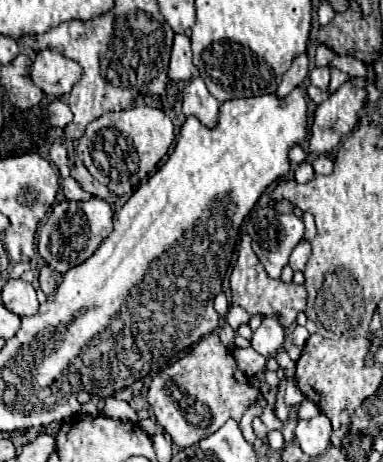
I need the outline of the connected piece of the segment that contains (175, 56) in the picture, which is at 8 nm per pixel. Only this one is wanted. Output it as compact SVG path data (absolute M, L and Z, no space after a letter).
M175 35L171 63L169 63L169 79L173 81L189 81L197 77L199 71L191 61L191 41L187 35Z

